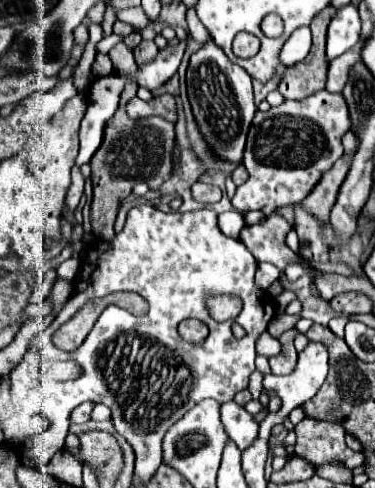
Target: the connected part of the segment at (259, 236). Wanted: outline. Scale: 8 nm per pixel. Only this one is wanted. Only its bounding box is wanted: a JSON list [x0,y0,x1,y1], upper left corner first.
[240,210,311,272]

